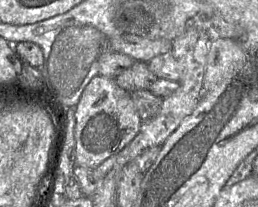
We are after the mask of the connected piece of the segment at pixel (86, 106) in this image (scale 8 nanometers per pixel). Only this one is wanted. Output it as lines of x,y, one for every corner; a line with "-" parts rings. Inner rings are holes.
96,75
84,88
75,110
75,165
95,169
109,157
120,152
139,133
142,120
129,92
119,87
114,79

